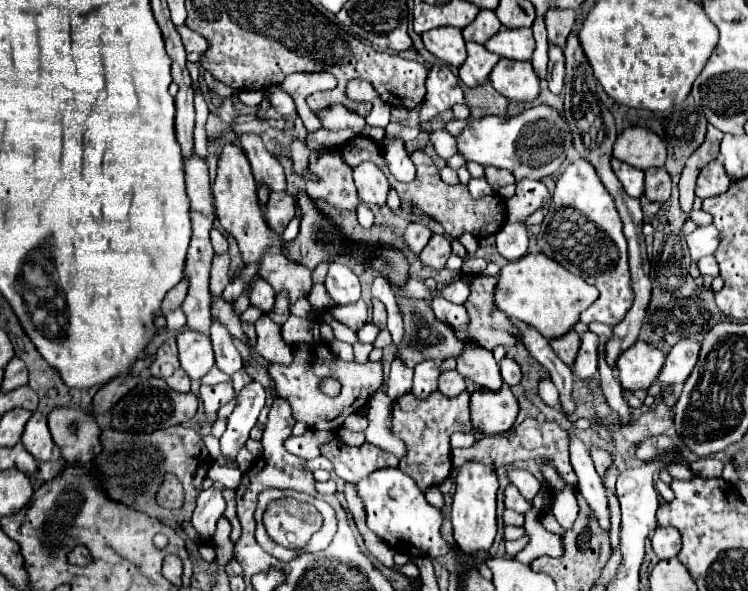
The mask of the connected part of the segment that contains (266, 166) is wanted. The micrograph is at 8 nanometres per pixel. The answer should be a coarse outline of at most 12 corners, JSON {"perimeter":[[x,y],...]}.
{"perimeter":[[255,134],[239,142],[257,184],[285,192],[283,166]]}

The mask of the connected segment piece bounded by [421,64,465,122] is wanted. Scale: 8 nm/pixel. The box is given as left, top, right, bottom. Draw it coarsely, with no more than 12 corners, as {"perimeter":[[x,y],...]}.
{"perimeter":[[445,64],[429,70],[421,112],[427,122],[465,104],[457,78]]}

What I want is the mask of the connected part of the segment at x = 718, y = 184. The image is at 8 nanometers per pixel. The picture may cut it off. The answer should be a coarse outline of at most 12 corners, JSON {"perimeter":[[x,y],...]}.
{"perimeter":[[719,160],[707,164],[695,194],[703,200],[731,186]]}

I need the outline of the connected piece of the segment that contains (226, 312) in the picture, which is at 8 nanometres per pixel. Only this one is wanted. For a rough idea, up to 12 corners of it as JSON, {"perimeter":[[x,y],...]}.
{"perimeter":[[211,296],[211,318],[247,344],[231,302]]}

